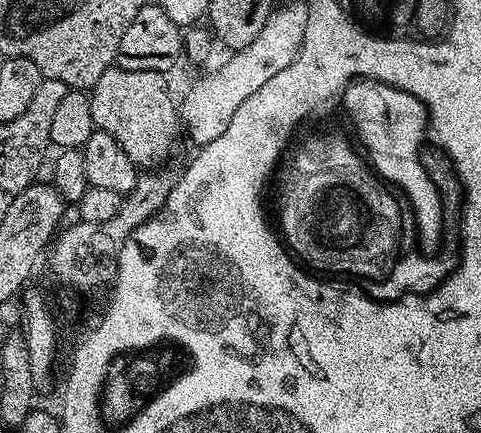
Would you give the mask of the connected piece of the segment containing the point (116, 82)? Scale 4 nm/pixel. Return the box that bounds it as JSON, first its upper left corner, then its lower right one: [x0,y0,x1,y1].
[88,66,179,170]

